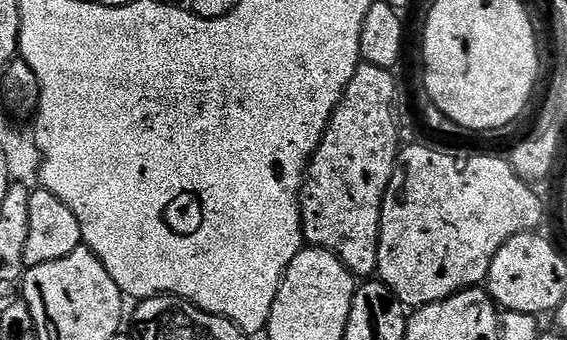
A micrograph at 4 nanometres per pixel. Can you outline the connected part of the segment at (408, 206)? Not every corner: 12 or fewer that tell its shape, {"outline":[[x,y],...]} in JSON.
{"outline":[[402,147],[376,275],[409,310],[484,285],[545,208],[508,159]]}

